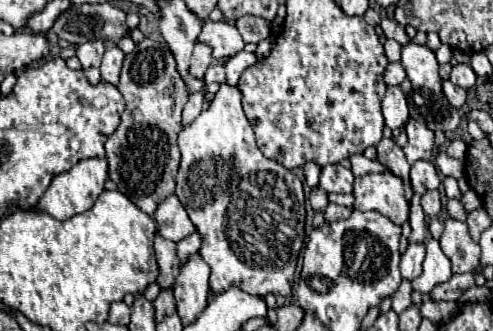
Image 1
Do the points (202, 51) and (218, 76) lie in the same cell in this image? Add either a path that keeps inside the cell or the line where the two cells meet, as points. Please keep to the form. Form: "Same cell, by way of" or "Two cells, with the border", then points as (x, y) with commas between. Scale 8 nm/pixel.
Two cells, with the border (204, 78), (204, 75), (207, 72), (208, 68), (215, 64), (215, 62)

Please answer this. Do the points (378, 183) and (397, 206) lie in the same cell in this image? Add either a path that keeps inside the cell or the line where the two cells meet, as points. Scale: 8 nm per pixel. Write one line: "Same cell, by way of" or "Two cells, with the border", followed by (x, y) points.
Same cell, by way of (392, 198)

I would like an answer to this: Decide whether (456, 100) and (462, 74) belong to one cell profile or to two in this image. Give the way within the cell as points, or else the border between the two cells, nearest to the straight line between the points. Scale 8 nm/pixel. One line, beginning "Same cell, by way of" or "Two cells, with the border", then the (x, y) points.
Two cells, with the border (449, 79), (453, 84), (455, 84), (455, 86), (460, 86), (461, 88), (463, 88), (463, 90), (467, 91)

